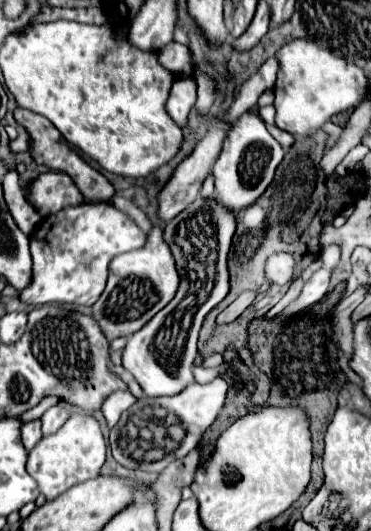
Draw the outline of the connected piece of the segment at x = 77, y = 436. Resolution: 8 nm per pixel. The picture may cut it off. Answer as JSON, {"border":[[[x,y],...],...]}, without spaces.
{"border":[[[76,412],[56,434],[42,438],[34,446],[34,450],[28,454],[26,470],[36,480],[40,494],[46,496],[46,500],[54,500],[58,494],[62,494],[74,484],[72,480],[84,482],[96,478],[104,462],[106,462],[106,442],[102,438],[98,422],[90,414]]]}

